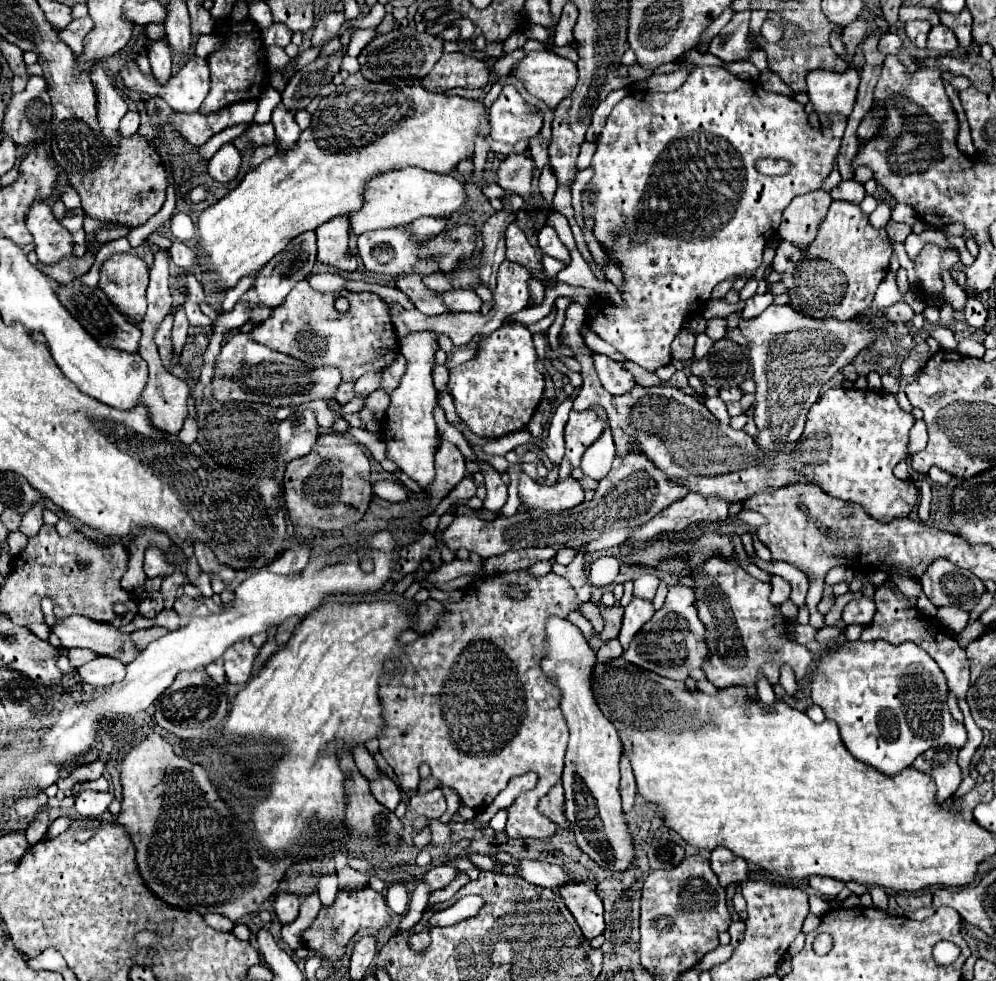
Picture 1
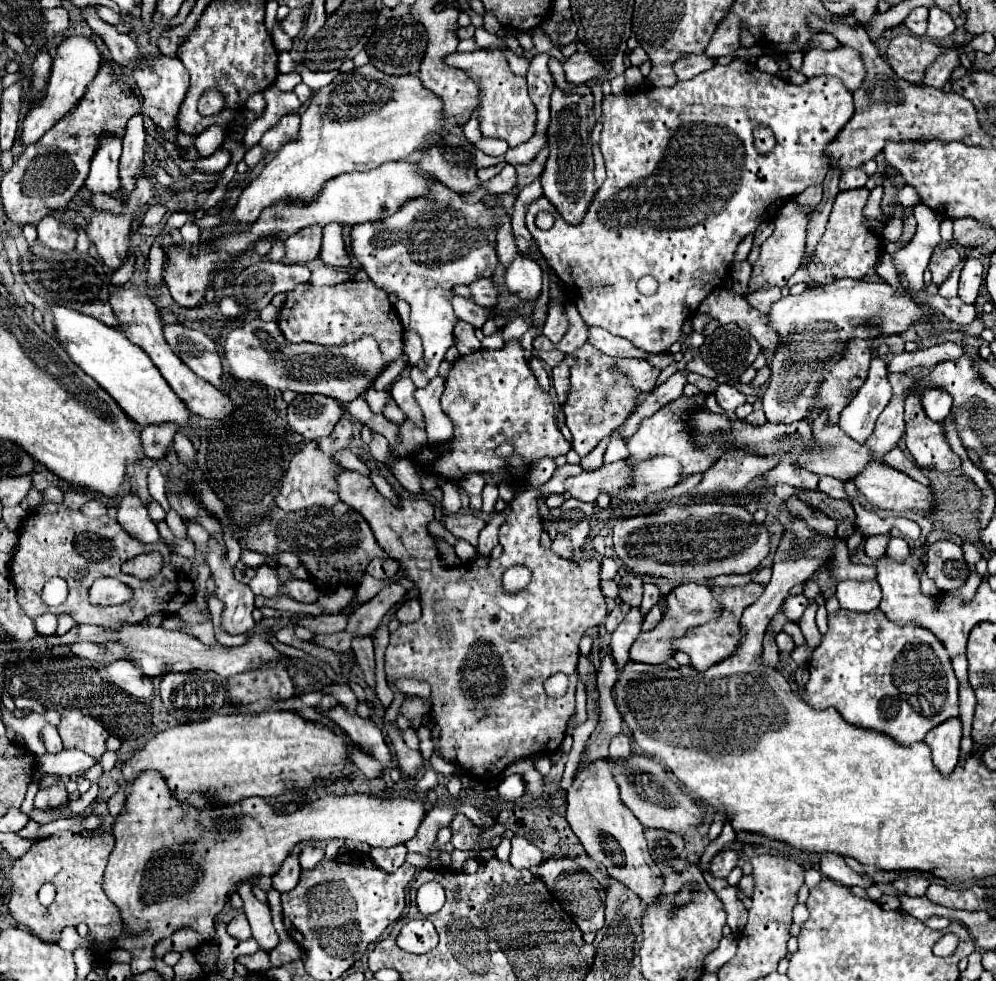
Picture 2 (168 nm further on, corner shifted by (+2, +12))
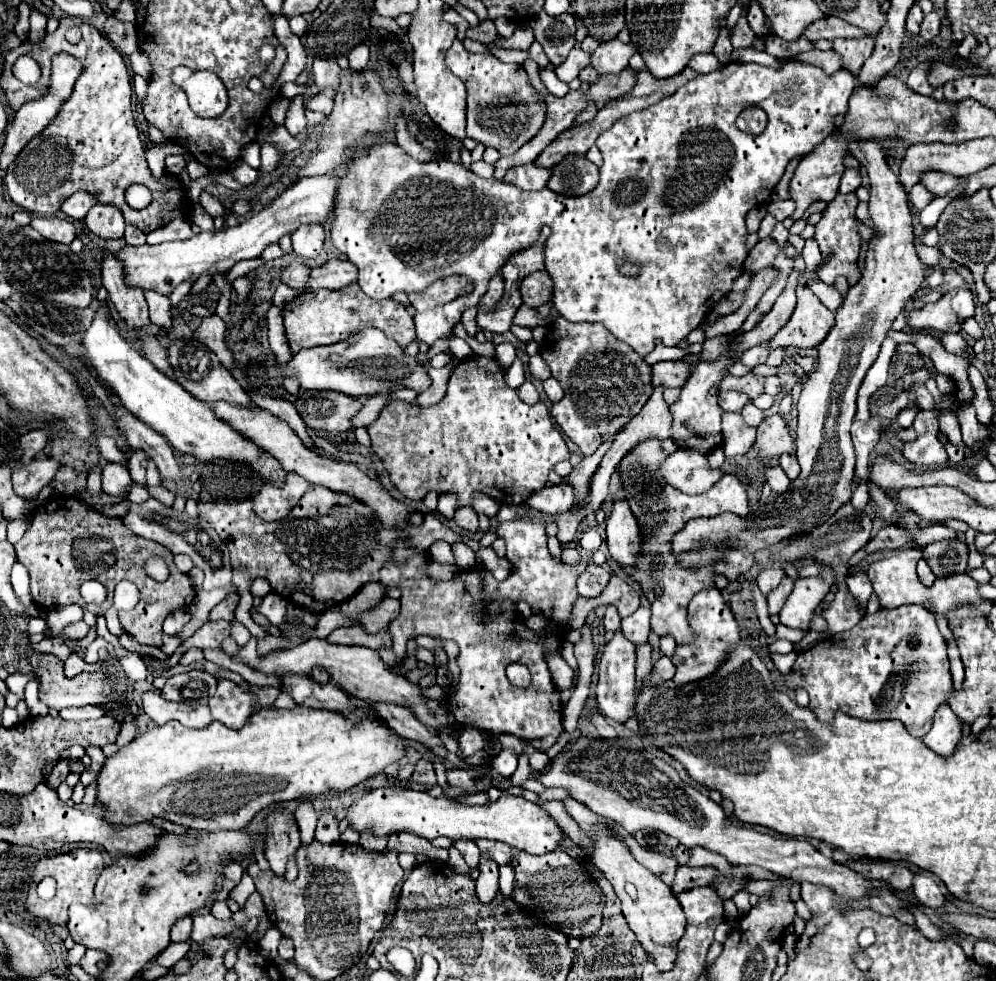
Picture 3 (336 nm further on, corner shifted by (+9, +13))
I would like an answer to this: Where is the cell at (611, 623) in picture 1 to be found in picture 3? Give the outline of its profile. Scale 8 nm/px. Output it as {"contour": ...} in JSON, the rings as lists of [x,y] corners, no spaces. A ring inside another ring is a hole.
{"contour":[[[609,605],[607,611],[605,611],[605,619],[603,619],[605,629],[607,629],[607,631],[617,631],[617,629],[619,629],[619,623],[621,623],[621,617],[619,617],[617,609],[615,609],[613,605]]]}

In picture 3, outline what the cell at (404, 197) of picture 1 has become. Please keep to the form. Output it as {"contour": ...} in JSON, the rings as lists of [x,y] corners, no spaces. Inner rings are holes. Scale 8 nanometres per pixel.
{"contour":[[[329,175],[303,177],[287,191],[283,191],[269,207],[237,227],[217,231],[215,235],[199,233],[187,241],[165,241],[159,245],[145,243],[137,247],[125,245],[113,255],[117,255],[121,263],[125,263],[125,283],[129,283],[129,287],[141,287],[143,291],[151,289],[161,295],[169,295],[187,277],[197,279],[203,271],[209,271],[211,275],[215,271],[229,271],[241,259],[259,257],[267,245],[277,243],[283,235],[291,235],[299,225],[325,223],[329,213],[333,211],[337,181],[339,179],[333,179]]]}

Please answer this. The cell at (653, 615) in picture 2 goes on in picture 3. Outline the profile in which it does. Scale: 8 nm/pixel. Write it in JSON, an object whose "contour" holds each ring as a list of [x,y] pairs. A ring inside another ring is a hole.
{"contour":[[[639,645],[636,647],[636,690],[640,690],[645,683],[645,675],[651,673],[653,659],[651,659],[651,647]]]}

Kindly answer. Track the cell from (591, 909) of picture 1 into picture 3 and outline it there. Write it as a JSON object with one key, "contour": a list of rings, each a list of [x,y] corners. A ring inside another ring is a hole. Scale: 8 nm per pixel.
{"contour":[[[563,849],[551,851],[547,855],[535,857],[525,851],[517,851],[511,863],[515,871],[515,887],[513,899],[517,905],[531,913],[539,923],[547,927],[555,927],[567,937],[591,937],[601,929],[605,895],[597,881],[587,873],[587,869],[569,857]]]}

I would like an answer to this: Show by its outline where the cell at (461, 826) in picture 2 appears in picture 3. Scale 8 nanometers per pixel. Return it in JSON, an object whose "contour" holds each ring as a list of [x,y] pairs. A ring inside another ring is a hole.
{"contour":[[[461,839],[455,843],[455,847],[461,851],[471,869],[479,869],[479,849],[471,839]]]}

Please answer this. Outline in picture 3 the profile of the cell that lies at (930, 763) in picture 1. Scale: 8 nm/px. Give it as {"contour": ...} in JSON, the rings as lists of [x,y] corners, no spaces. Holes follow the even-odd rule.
{"contour":[[[943,703],[943,707],[939,707],[935,713],[931,731],[923,737],[923,743],[927,743],[929,749],[945,757],[953,753],[959,739],[961,739],[961,721],[951,711],[951,707]]]}

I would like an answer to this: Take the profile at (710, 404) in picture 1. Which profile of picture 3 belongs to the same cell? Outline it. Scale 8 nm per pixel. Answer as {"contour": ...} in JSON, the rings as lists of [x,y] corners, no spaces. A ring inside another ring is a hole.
{"contour":[[[723,391],[719,395],[719,407],[723,411],[735,411],[735,413],[739,413],[745,407],[747,401],[749,401],[749,397],[745,393],[741,393],[741,391]]]}

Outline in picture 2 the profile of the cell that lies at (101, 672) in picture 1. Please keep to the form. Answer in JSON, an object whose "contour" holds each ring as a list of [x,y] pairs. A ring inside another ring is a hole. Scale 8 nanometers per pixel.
{"contour":[[[110,660],[104,664],[104,672],[108,674],[108,680],[122,690],[140,698],[152,696],[152,682],[130,660]]]}

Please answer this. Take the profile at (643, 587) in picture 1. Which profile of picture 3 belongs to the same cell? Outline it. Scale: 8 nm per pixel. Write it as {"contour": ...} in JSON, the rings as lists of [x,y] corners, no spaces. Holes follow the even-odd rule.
{"contour":[[[639,607],[633,615],[629,615],[627,619],[621,621],[621,627],[623,627],[623,635],[633,641],[635,645],[643,645],[647,643],[649,639],[649,615],[651,611],[645,609],[645,607]]]}

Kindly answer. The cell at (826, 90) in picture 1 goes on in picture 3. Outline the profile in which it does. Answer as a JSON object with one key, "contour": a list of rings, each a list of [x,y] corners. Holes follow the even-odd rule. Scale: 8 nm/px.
{"contour":[[[861,37],[861,39],[837,39],[835,47],[837,53],[843,55],[845,69],[851,71],[853,75],[859,73],[861,65],[869,55],[873,53],[873,37]]]}

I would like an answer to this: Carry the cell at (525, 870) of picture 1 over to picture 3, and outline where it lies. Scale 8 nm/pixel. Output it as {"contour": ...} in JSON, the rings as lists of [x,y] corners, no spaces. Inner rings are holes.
{"contour":[[[475,839],[481,853],[487,853],[489,859],[493,859],[497,865],[507,865],[511,861],[511,855],[515,849],[511,849],[507,843],[489,841],[489,839]]]}

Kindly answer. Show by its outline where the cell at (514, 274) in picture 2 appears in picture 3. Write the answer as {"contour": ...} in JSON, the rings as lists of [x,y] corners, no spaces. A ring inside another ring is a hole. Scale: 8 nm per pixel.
{"contour":[[[537,271],[521,283],[523,303],[529,307],[541,307],[553,297],[553,281],[547,271]]]}

